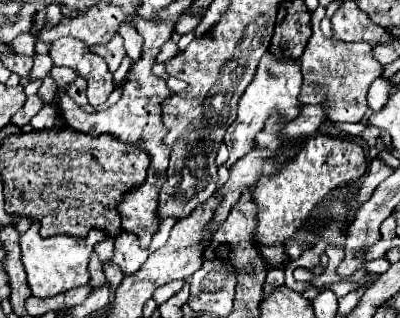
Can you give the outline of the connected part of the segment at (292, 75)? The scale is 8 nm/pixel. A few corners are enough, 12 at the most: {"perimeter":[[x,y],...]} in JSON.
{"perimeter":[[267,52],[223,142],[227,168],[255,148],[271,114],[299,114],[299,62]]}

